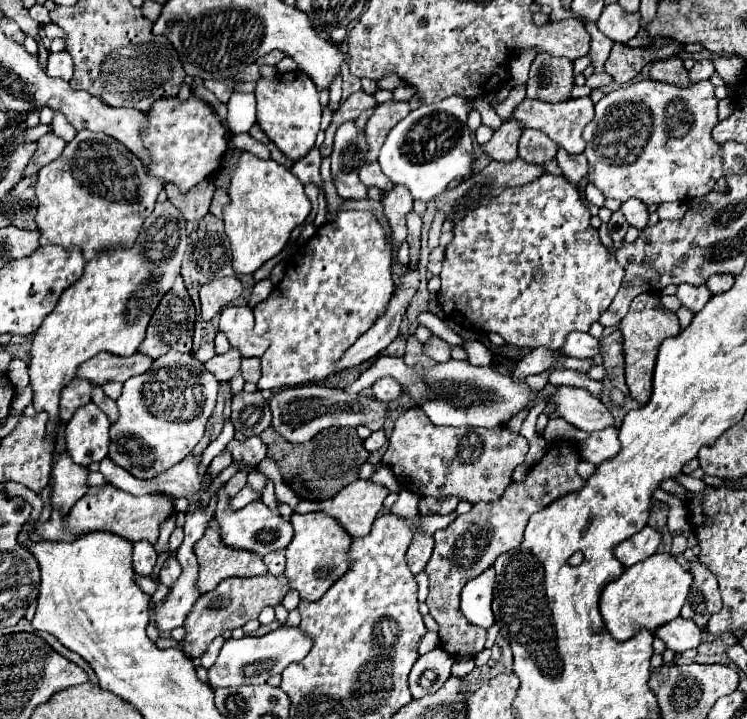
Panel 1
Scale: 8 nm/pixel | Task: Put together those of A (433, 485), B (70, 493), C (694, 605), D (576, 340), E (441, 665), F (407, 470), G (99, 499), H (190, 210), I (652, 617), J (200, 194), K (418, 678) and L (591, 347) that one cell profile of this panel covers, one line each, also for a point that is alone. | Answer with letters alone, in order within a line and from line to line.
A F
B
C
D L
E K
G
H J
I

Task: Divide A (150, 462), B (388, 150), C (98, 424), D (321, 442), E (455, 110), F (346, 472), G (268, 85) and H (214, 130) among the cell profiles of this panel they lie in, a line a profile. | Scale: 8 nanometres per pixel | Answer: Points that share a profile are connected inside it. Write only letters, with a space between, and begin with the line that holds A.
A
B E
C
D F
G
H

